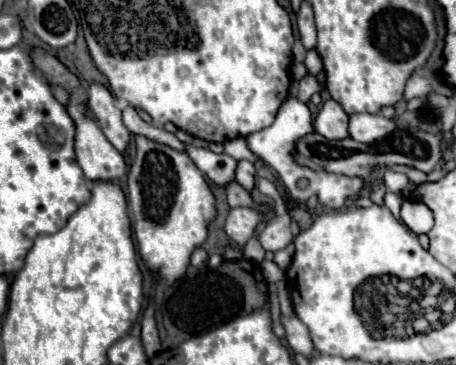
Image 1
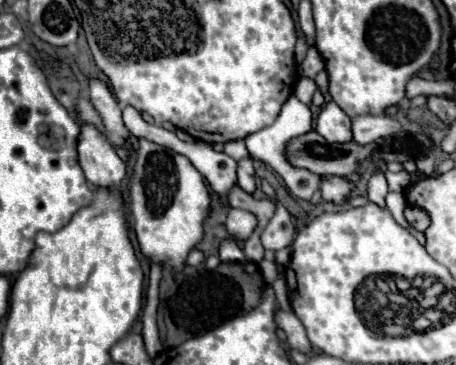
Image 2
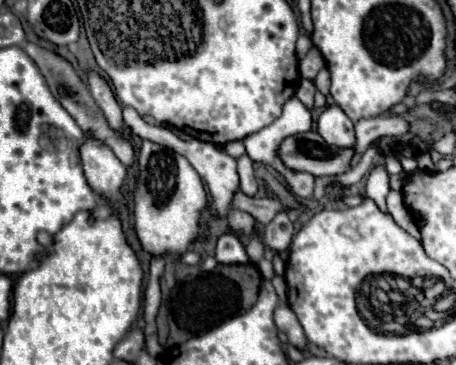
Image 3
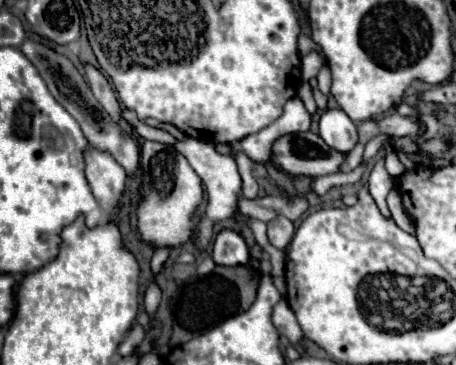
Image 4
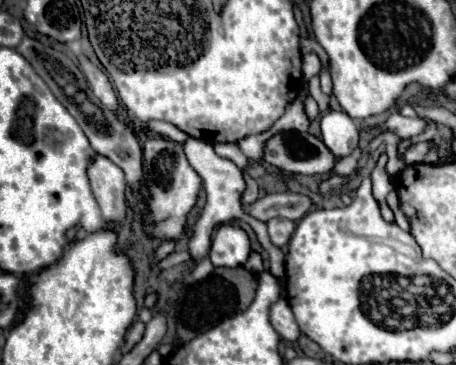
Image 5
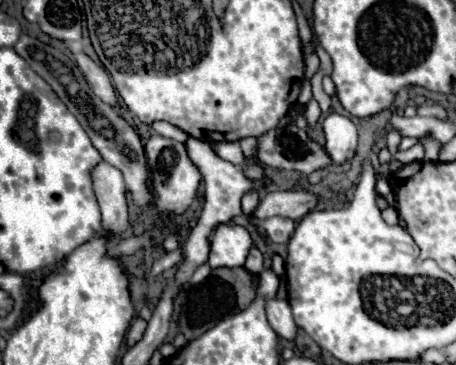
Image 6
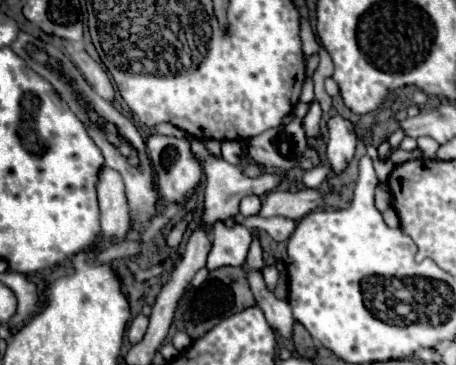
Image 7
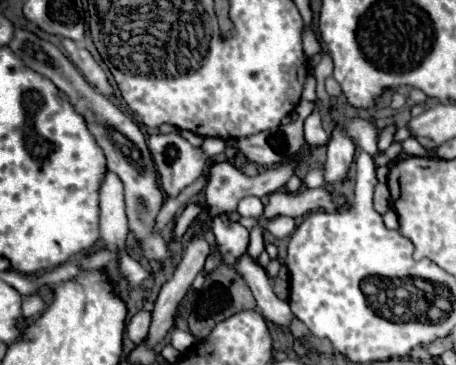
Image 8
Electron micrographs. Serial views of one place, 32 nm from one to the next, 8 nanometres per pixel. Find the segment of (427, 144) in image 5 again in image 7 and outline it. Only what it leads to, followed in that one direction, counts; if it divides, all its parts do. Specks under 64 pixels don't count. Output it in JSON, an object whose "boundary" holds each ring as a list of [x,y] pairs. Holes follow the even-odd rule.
{"boundary":[[[399,148],[390,157],[391,161],[394,164],[401,164],[402,162],[406,162],[408,160],[416,158],[423,158],[423,152],[420,148],[411,152],[404,151]]]}

